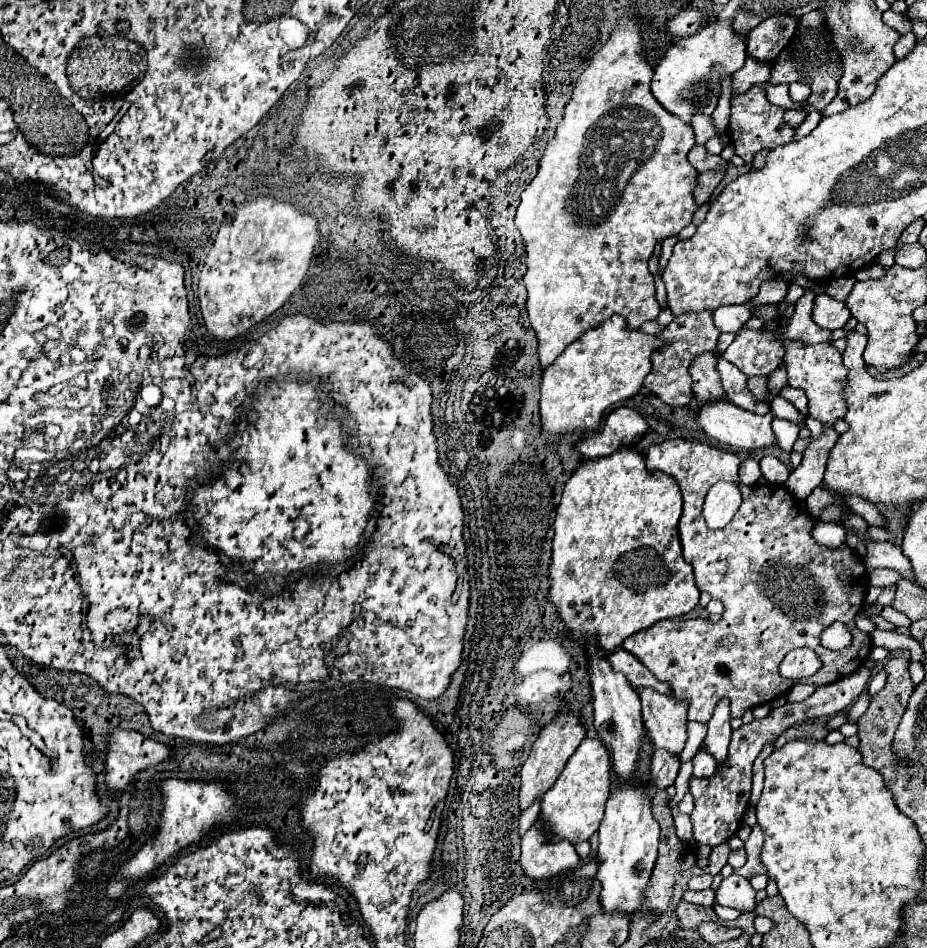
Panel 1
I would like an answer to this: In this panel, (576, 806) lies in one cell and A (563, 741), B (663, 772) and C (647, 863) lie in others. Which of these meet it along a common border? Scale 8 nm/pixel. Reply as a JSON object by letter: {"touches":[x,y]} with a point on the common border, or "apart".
{"A":{"touches":[563,768]},"B":"apart","C":{"touches":[604,810]}}

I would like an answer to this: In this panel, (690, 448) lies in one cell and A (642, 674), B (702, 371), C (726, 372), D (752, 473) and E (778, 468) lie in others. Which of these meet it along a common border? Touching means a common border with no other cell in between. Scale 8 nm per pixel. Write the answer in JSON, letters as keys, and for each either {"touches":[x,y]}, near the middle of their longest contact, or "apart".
{"A":{"touches":[648,668]},"B":"apart","C":"apart","D":{"touches":[740,479]},"E":{"touches":[775,484]}}

